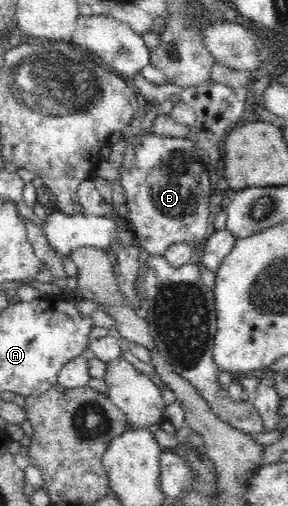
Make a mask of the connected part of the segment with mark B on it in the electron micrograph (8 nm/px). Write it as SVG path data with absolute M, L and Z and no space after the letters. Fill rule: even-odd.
M151 132L137 137L125 148L124 159L119 171L129 218L133 223L130 231L137 238L143 250L159 256L177 242L187 243L193 249L208 238L207 231L211 226L209 222L211 182L205 176L205 166L197 153L197 144L188 139L161 137Z

